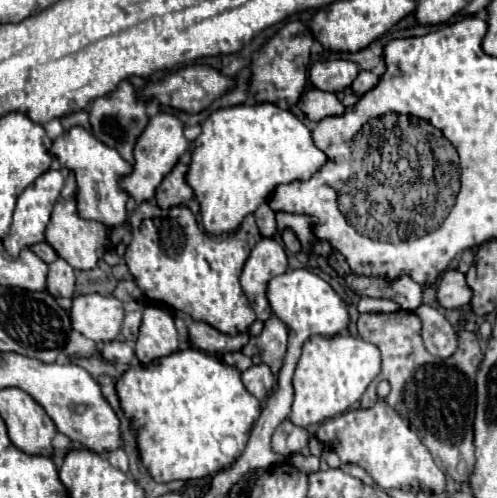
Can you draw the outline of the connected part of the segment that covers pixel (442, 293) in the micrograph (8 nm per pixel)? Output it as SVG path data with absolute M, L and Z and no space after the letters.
M448 270L438 284L438 302L444 308L460 308L472 300L472 290L460 270Z

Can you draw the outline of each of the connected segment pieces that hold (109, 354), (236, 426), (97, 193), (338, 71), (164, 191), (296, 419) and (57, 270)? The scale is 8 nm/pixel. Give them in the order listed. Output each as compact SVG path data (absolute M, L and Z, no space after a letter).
M112 340L112 342L108 342L108 344L102 346L100 352L112 364L116 364L116 362L130 364L134 360L134 348L128 342L124 342L124 340Z
M196 348L172 352L150 364L130 366L118 378L116 394L124 414L130 418L132 430L136 432L140 460L156 482L194 480L224 470L242 454L248 434L260 416L260 402L248 394L240 372Z
M80 126L64 132L52 144L52 154L56 160L76 174L78 182L78 214L84 220L102 222L104 226L122 226L126 224L126 202L128 192L120 188L120 180L132 172L132 166L116 154L116 150L108 150L102 142L96 142L92 134Z
M330 60L316 62L310 68L310 82L314 88L324 92L340 92L346 90L358 74L358 66L350 60Z
M178 162L174 170L156 188L156 202L160 208L168 210L172 206L180 206L194 196L194 190L190 190L186 182L186 172L188 172L188 166Z
M338 334L334 338L312 336L302 346L302 356L294 372L294 404L290 410L290 420L296 426L320 424L346 412L354 402L360 400L368 384L380 372L380 350L354 338L350 334Z
M64 258L50 264L48 292L56 298L70 298L74 294L74 268Z

